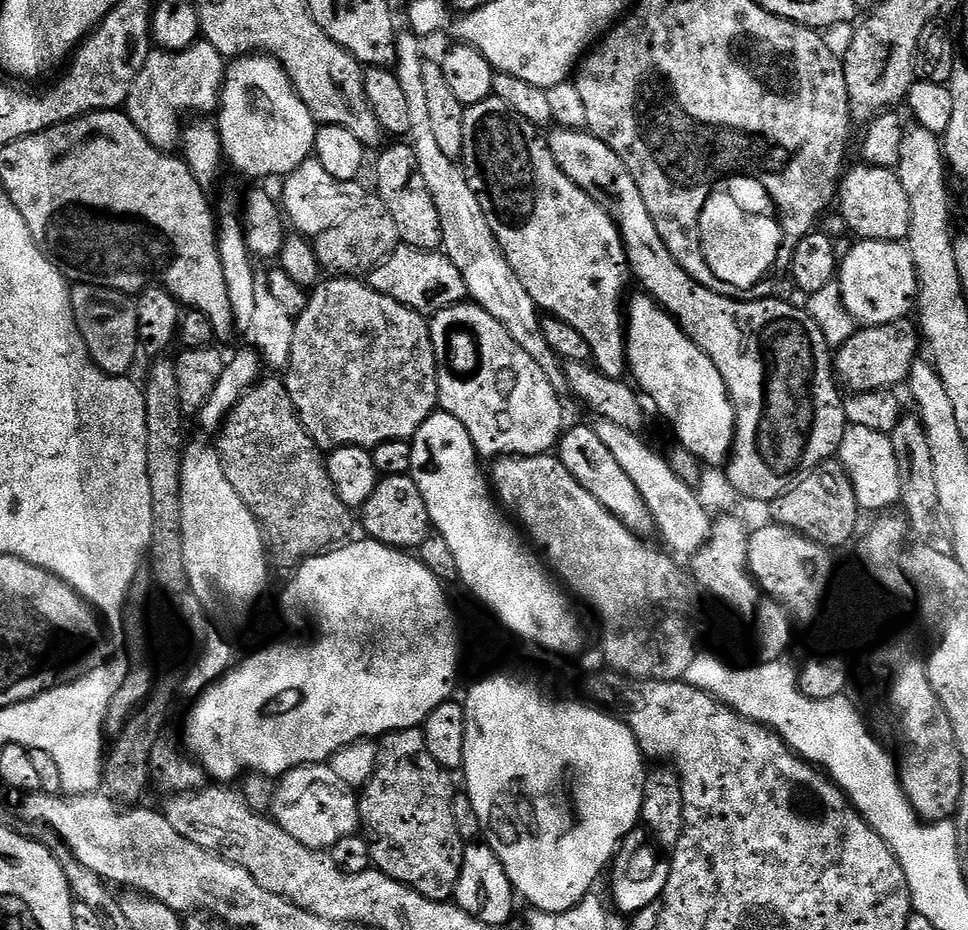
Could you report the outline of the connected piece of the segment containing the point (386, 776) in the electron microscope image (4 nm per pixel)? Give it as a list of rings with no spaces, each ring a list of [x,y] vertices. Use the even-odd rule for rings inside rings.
[[[419,727],[401,728],[399,732],[390,732],[383,737],[380,744],[380,757],[376,763],[374,774],[368,780],[362,789],[362,799],[360,809],[362,815],[362,824],[366,829],[366,839],[372,845],[372,862],[379,871],[385,872],[386,875],[392,876],[399,884],[406,884],[409,888],[413,888],[416,892],[421,892],[426,898],[448,902],[456,895],[456,887],[460,881],[462,874],[462,866],[464,865],[464,849],[466,847],[465,837],[460,834],[460,827],[456,821],[456,805],[458,797],[452,789],[453,773],[449,769],[443,768],[434,758],[434,754],[430,754],[430,746],[426,742],[423,731]]]

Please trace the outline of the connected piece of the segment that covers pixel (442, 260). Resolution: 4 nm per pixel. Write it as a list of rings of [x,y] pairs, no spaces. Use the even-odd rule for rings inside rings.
[[[401,246],[367,273],[366,283],[380,294],[386,294],[407,308],[421,314],[435,314],[452,304],[459,304],[468,296],[468,287],[454,262],[443,251],[427,252]]]

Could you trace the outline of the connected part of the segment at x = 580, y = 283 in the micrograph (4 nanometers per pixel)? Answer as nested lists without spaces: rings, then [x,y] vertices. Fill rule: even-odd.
[[[491,95],[487,100],[471,105],[465,111],[464,117],[466,118],[466,138],[464,139],[462,153],[464,177],[466,182],[470,182],[470,190],[474,190],[474,194],[480,197],[480,205],[484,207],[484,211],[491,217],[490,228],[494,230],[496,241],[500,243],[500,248],[504,251],[506,262],[510,262],[514,274],[518,274],[518,282],[522,282],[522,286],[526,286],[526,294],[530,294],[530,298],[534,298],[537,309],[541,313],[574,326],[578,330],[578,334],[582,334],[582,338],[586,338],[586,342],[592,351],[594,367],[602,375],[616,380],[621,379],[628,367],[626,295],[624,296],[624,291],[628,288],[628,280],[630,284],[630,269],[628,267],[628,255],[624,249],[624,239],[618,230],[618,226],[612,220],[612,215],[598,202],[594,202],[594,198],[590,198],[590,194],[586,194],[586,190],[582,190],[574,182],[570,182],[570,178],[566,178],[566,174],[562,174],[558,162],[554,162],[554,158],[550,154],[547,139],[542,135],[541,129],[535,128],[529,120],[522,118],[522,114],[518,114],[509,104],[502,102],[497,96]]]

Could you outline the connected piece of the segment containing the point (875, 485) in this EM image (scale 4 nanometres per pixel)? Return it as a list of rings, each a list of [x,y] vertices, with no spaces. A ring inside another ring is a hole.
[[[849,423],[844,429],[837,457],[851,478],[855,500],[861,511],[867,513],[870,511],[871,514],[876,514],[891,509],[888,507],[895,503],[897,505],[901,501],[901,474],[898,470],[897,458],[894,456],[892,437],[889,433]]]

